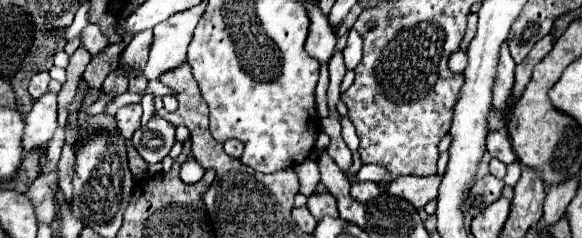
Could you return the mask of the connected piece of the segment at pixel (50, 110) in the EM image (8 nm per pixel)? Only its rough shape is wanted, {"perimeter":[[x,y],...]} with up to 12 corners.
{"perimeter":[[46,92],[26,114],[24,150],[58,128],[58,96]]}

